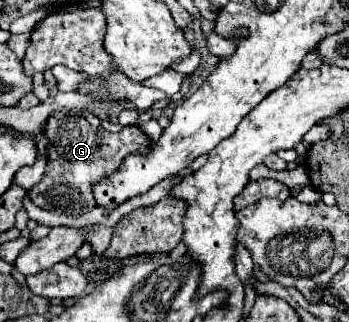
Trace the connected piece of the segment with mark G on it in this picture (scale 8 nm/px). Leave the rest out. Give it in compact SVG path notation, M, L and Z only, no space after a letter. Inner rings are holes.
M65 109L55 111L45 125L45 135L49 139L47 147L47 171L43 179L29 189L31 201L47 211L61 211L69 215L81 215L95 207L93 199L93 183L101 177L115 173L121 167L123 159L131 153L145 155L151 151L151 139L143 135L137 125L123 127L117 133L111 133L101 127L99 117L91 111Z

